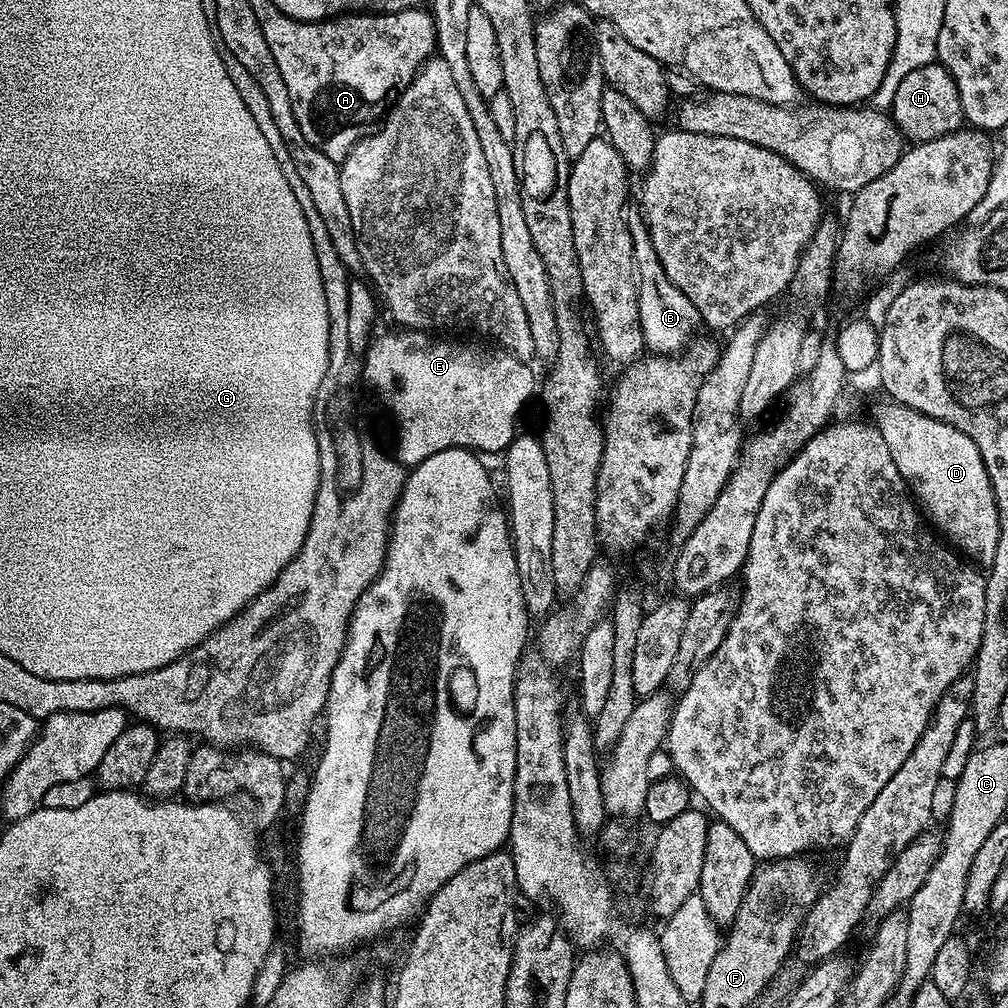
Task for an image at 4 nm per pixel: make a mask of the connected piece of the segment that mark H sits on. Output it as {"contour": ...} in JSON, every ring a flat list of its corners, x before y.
{"contour":[[938,62,922,66,902,78,898,94,894,94,890,115,901,135,918,144,942,138,948,132,957,131,965,123,958,86,952,75]]}

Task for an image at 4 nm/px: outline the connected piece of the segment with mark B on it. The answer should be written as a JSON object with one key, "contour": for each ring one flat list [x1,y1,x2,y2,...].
{"contour":[[643,215,628,216,630,238,634,242,634,262,636,263,636,279,638,281,638,314,644,335,644,347,649,353,658,356,680,354,689,347,690,341,697,335,696,327,701,327,702,321,694,302,666,278,666,270,662,270,662,262,658,262,658,254,652,245]]}

